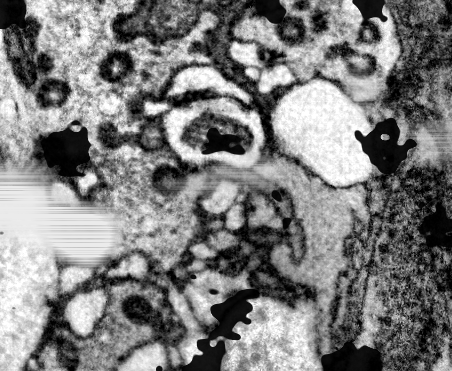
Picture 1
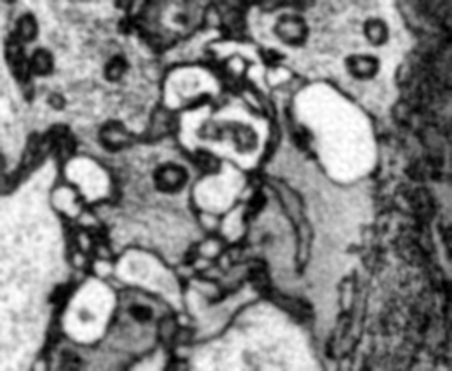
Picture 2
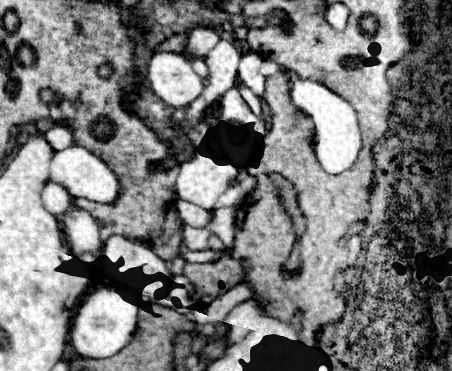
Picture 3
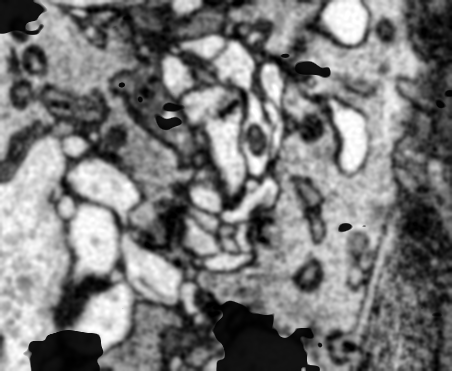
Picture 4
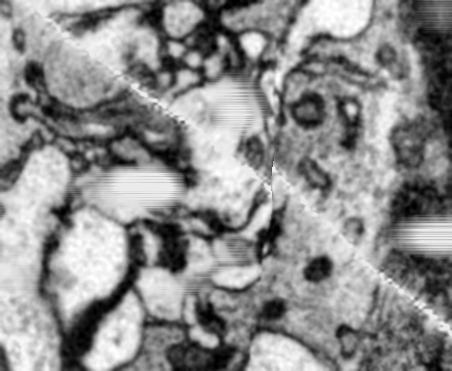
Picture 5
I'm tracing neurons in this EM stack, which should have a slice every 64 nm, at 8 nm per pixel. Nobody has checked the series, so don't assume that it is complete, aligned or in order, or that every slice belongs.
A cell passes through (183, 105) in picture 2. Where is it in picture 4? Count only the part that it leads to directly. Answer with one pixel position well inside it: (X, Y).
(176, 74)

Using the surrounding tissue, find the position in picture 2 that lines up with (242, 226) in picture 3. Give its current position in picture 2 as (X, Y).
(255, 233)

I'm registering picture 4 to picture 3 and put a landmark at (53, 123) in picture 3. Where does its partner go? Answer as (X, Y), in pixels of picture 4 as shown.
(66, 130)

